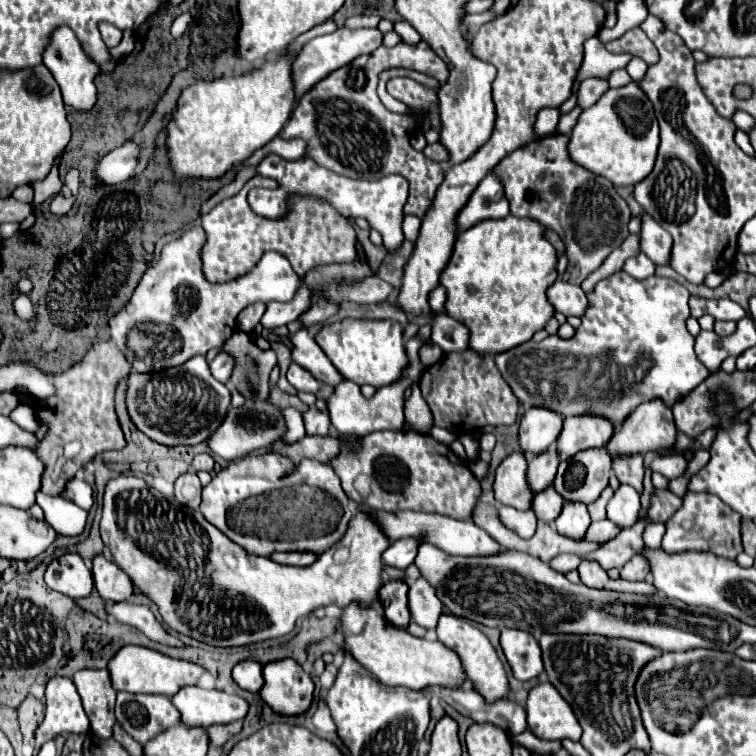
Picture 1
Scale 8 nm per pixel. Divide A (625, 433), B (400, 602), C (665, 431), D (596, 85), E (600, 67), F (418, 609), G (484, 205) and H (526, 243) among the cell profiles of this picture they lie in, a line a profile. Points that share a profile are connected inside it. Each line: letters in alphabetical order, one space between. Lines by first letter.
A C
B
D
E
F
G
H

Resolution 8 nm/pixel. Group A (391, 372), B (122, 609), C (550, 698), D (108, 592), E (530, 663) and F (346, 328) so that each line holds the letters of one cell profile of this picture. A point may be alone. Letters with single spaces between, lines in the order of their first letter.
A F
B
C
D
E

